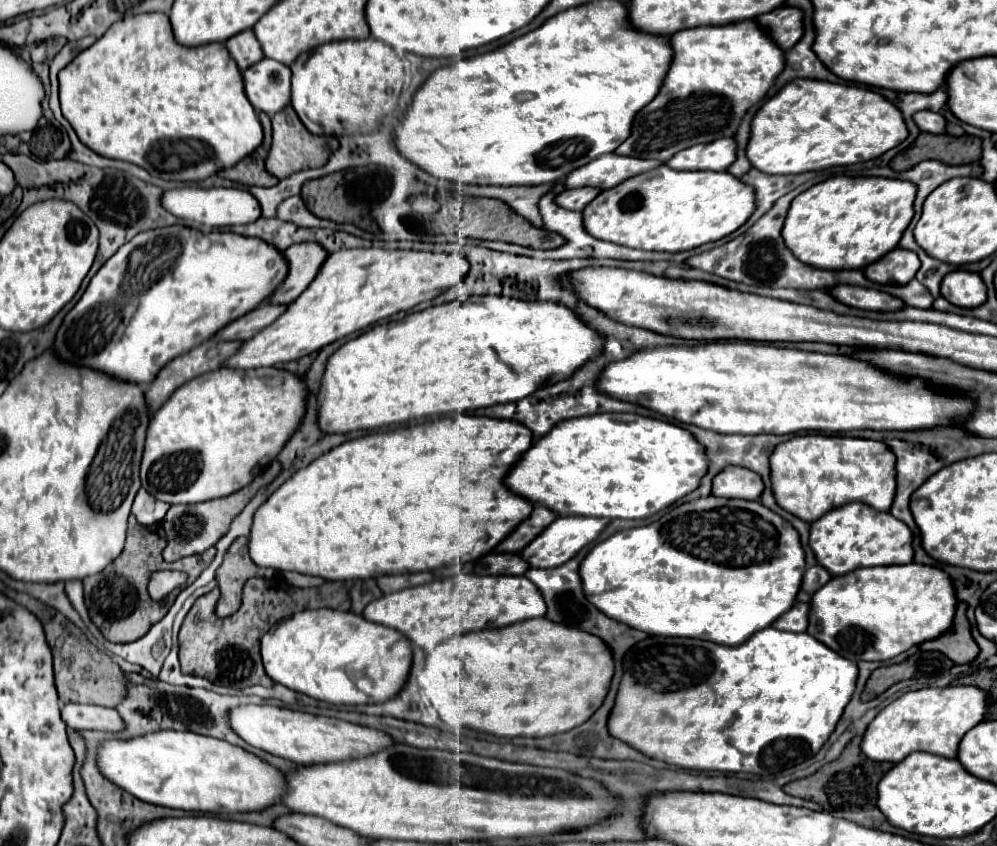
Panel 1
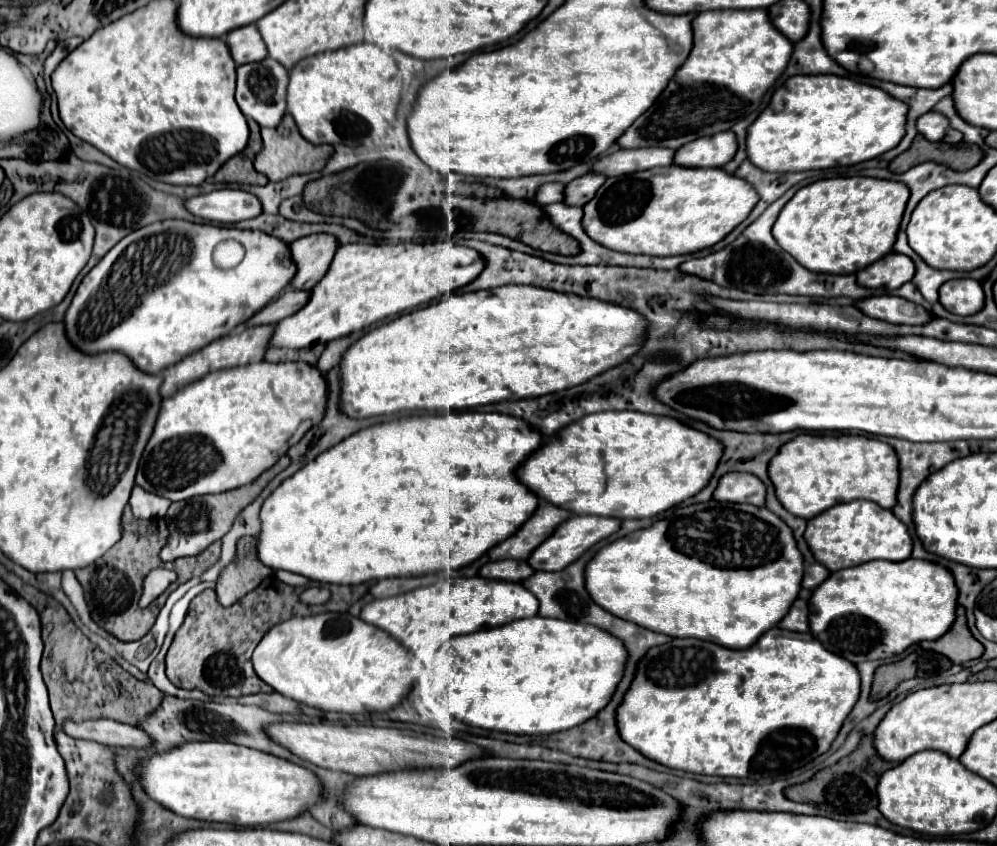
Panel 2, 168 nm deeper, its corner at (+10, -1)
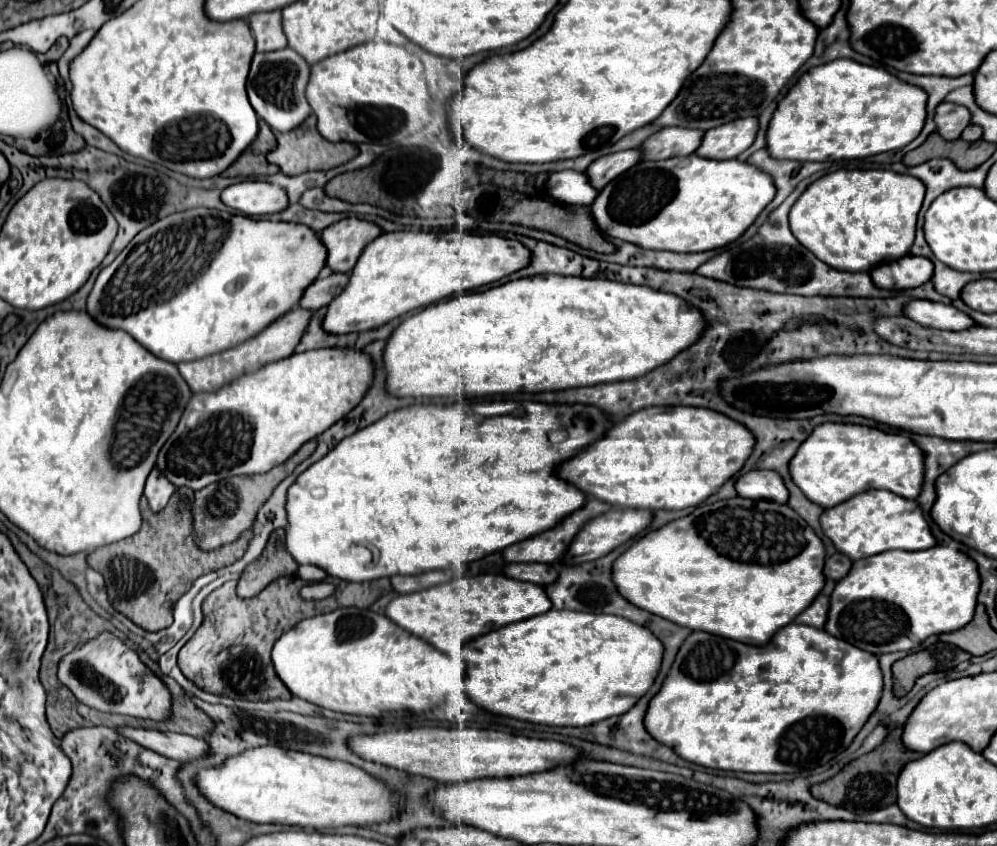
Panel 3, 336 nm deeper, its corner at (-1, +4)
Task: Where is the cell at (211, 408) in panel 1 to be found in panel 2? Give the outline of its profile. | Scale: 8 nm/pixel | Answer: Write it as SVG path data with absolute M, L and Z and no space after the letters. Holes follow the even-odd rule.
M257 362L211 372L185 386L175 396L163 400L153 436L139 464L137 484L173 502L245 486L269 470L281 456L287 454L289 446L297 444L309 428L321 422L327 394L329 386L325 376L317 370L317 366L307 362Z

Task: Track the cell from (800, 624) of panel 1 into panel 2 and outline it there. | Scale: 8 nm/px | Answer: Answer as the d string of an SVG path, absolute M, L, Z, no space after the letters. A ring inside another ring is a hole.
M797 598L793 602L791 610L787 612L787 616L779 622L779 628L791 630L791 632L809 632L809 624L807 624L807 600Z

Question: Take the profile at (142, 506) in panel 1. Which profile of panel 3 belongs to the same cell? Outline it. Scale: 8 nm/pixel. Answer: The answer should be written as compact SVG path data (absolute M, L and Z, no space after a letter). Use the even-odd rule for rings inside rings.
M152 469L152 473L148 475L148 481L146 481L146 489L144 489L150 509L154 513L158 513L160 509L164 509L168 505L168 501L174 493L176 493L176 487L170 481L166 481L160 473L156 473L156 469Z

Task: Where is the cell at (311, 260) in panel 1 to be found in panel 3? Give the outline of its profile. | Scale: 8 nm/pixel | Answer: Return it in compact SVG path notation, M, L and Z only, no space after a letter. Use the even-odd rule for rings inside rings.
M356 217L330 225L320 233L320 241L328 251L326 267L332 273L348 273L356 263L356 257L360 257L360 249L378 235L380 229L374 223Z

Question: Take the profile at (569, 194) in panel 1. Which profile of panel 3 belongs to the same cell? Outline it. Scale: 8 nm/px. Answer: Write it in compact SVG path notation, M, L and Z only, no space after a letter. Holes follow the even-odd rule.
M628 149L628 151L620 151L620 153L612 153L612 155L604 155L600 159L596 159L588 169L586 175L590 179L590 185L596 191L602 191L606 187L606 183L610 183L612 179L616 179L620 173L628 171L632 165L636 165L640 161L640 151L638 149Z

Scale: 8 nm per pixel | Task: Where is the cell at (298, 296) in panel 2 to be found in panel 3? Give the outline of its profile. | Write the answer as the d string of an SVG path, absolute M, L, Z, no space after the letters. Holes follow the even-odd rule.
M330 273L330 275L318 277L302 293L298 305L308 311L316 311L320 307L326 307L328 301L332 297L336 297L336 293L340 293L340 289L344 289L344 281L348 281L348 275L342 275L342 273Z

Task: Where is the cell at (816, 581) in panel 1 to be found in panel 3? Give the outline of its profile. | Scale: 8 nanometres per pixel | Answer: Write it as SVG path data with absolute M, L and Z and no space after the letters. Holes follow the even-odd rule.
M836 553L836 555L832 555L832 557L826 559L824 577L834 579L834 581L840 581L840 579L850 571L850 565L852 565L852 561L850 561L846 555Z

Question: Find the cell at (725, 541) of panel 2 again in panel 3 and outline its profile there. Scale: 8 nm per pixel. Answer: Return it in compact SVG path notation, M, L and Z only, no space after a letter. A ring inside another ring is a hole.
M732 497L732 499L724 499L724 501L716 501L716 503L702 503L700 507L694 509L694 513L680 517L676 521L666 523L664 527L646 533L644 537L640 537L638 541L634 541L612 565L612 581L618 589L620 595L624 595L626 601L630 601L632 605L658 615L662 619L668 619L680 627L688 627L692 631L706 631L706 633L716 633L720 637L728 637L728 639L736 639L740 643L748 643L748 645L764 645L772 639L772 635L782 629L784 625L792 623L794 617L798 613L802 613L812 601L814 597L820 593L822 585L824 585L824 545L818 539L818 535L804 523L802 517L798 517L798 513L794 513L788 505L776 503L776 501L756 501L756 499L742 499L742 497Z

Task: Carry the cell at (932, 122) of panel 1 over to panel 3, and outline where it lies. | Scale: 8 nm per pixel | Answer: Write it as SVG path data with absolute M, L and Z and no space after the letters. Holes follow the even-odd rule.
M940 103L936 107L936 115L934 115L934 121L936 121L936 129L938 133L946 139L946 141L952 141L952 139L958 139L962 135L962 131L966 129L966 125L970 125L970 111L960 107L960 105L954 105L954 103Z

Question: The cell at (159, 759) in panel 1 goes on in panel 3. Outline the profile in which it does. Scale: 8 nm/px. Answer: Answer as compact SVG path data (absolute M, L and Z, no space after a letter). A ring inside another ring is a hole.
M274 745L230 755L222 765L210 771L198 771L194 775L194 785L214 807L252 823L328 829L388 821L398 811L392 791L366 771L350 763L288 751Z

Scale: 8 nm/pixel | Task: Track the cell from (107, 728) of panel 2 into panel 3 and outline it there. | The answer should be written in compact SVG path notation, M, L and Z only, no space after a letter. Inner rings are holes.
M118 727L116 729L122 737L128 737L130 741L156 751L164 757L176 759L180 763L192 761L196 757L202 757L208 751L208 745L204 745L204 739L182 735L182 733L170 733L170 731L154 731L154 729L134 729L134 727Z

